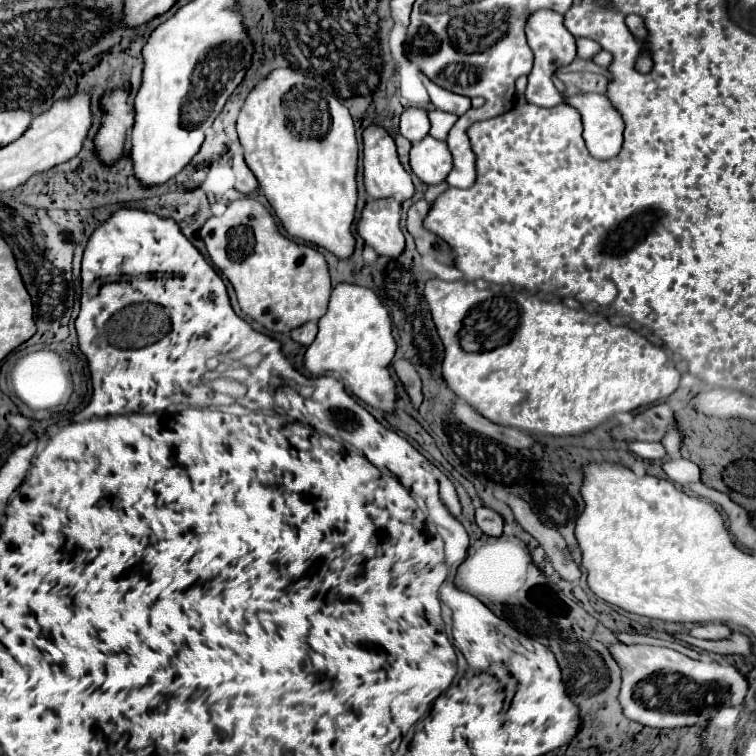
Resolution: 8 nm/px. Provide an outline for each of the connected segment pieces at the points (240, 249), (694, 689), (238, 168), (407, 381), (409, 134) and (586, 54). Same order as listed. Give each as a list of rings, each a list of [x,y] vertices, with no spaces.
[[[243,196],[239,200],[233,200],[223,216],[209,218],[205,222],[205,226],[201,228],[201,238],[207,244],[207,252],[213,264],[233,284],[241,310],[267,330],[289,334],[289,330],[293,330],[295,326],[301,326],[309,320],[317,322],[327,312],[327,302],[331,296],[331,276],[323,252],[319,252],[315,246],[299,244],[281,234],[269,210],[255,198]]]
[[[611,644],[611,656],[621,668],[619,702],[629,720],[651,728],[695,726],[697,708],[701,708],[701,724],[709,722],[723,706],[741,706],[751,694],[745,674],[731,664],[691,660],[675,650],[659,646],[627,646]]]
[[[237,150],[235,156],[233,156],[233,172],[235,172],[235,188],[243,194],[251,194],[255,188],[257,188],[257,178],[255,174],[249,170],[249,166],[245,164],[243,160],[243,152]]]
[[[397,360],[393,364],[393,370],[395,370],[397,378],[401,380],[401,384],[403,384],[403,388],[405,388],[405,392],[407,392],[411,404],[413,404],[413,408],[419,408],[419,404],[423,400],[423,396],[421,396],[421,382],[419,382],[419,376],[417,376],[415,368],[411,366],[411,362]]]
[[[407,108],[401,114],[401,128],[399,132],[411,142],[419,142],[421,138],[427,136],[429,132],[429,118],[427,118],[427,110],[423,108]]]
[[[577,38],[577,56],[583,60],[593,60],[593,56],[601,52],[601,46],[587,38]]]

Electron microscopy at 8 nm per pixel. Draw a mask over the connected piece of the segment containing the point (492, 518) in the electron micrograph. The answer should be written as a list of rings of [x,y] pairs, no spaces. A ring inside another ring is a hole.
[[[485,506],[477,508],[475,522],[487,536],[501,536],[503,534],[503,518],[491,508],[485,508]]]

